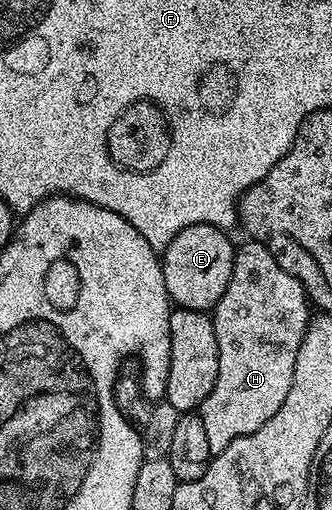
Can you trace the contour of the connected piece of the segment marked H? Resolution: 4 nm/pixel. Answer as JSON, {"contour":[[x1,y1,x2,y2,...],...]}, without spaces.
{"contour":[[244,241,236,247,230,285,226,285,226,293,222,293,210,312,214,337,218,337,218,381,214,381,210,397,198,408,213,455,222,453,230,441,246,437,254,433,254,429,262,429,262,425,278,413,282,401,286,401,286,393,290,393,294,381,294,363,310,322,308,307,310,300,303,285,274,261,270,249,255,241]]}

